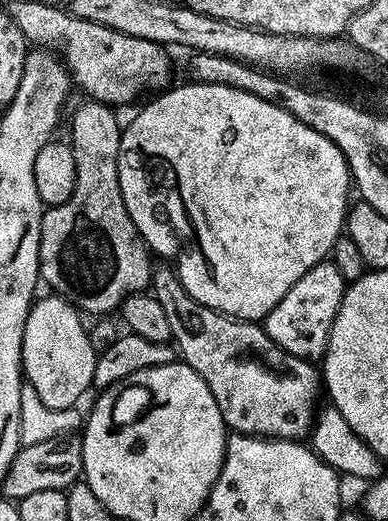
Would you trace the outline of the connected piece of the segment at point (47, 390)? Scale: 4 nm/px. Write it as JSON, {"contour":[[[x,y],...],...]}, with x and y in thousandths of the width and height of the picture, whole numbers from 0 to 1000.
{"contour":[[[121,570],[82,587],[64,618],[54,668],[59,724],[119,785],[157,791],[193,781],[204,764],[232,749],[253,676],[232,660],[222,626],[206,620],[209,597],[168,572]]]}

